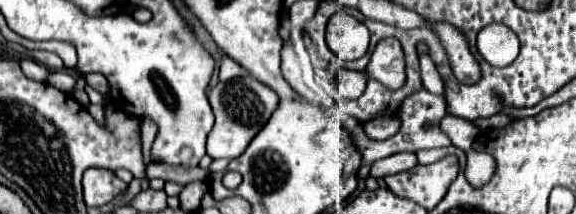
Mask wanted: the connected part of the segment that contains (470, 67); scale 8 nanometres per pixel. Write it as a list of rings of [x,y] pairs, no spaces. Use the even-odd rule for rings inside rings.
[[[445,21],[435,23],[431,27],[440,37],[442,45],[445,47],[451,69],[460,83],[472,84],[472,75],[475,81],[479,81],[481,71],[472,53],[469,51],[467,39],[456,27]]]

